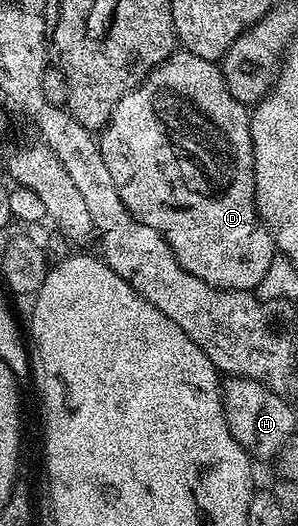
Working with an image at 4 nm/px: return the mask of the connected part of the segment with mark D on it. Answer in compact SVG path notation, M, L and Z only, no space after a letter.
M177 50L169 59L157 65L136 88L129 90L129 93L115 106L109 123L99 132L103 162L107 162L107 170L111 170L111 178L115 178L119 198L123 198L129 213L139 222L151 226L151 230L158 232L169 243L169 249L181 263L183 270L195 274L195 278L203 278L203 282L207 282L212 288L229 288L233 292L253 292L257 289L259 282L263 282L263 274L267 274L267 266L271 266L275 255L273 233L261 223L261 217L257 214L249 117L246 105L239 103L233 97L225 81L225 75L214 61L204 60L184 50Z

